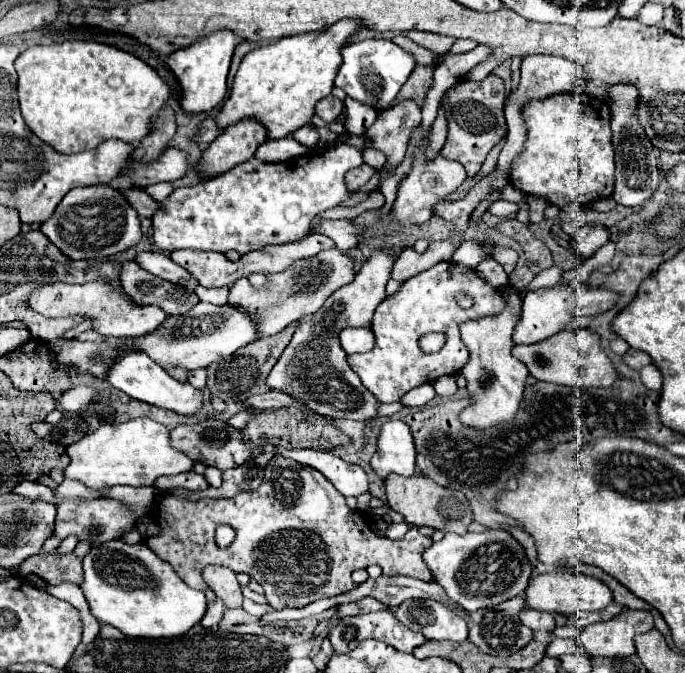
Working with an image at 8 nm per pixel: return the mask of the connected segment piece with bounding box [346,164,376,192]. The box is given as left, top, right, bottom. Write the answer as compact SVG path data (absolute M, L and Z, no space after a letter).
M368 164L358 166L358 168L350 170L350 174L346 174L346 184L348 184L348 188L350 188L352 192L356 192L356 190L362 188L374 174L376 174L376 170L370 168Z

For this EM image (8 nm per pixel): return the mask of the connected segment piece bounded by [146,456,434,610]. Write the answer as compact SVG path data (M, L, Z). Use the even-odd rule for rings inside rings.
M274 456L268 466L264 468L266 474L262 478L262 484L252 490L252 492L240 492L234 498L228 500L198 500L198 502L188 502L188 500L178 500L170 494L158 498L158 520L162 534L156 538L148 538L146 544L170 566L176 570L176 574L192 588L204 590L206 582L202 580L200 572L208 564L218 564L218 566L228 566L234 572L246 572L250 578L258 580L264 588L264 594L268 598L268 604L274 610L282 608L302 608L308 606L310 602L316 602L320 598L328 596L338 596L354 588L354 582L350 578L352 570L356 568L366 568L370 564L378 564L382 568L384 576L414 576L418 580L434 580L430 574L428 566L422 560L422 552L430 548L432 538L422 536L416 526L410 526L406 536L402 540L390 540L386 536L378 536L374 532L374 522L370 516L360 514L358 510L352 510L346 506L346 498L330 486L330 480L320 474L318 470L310 466L300 466L298 462L284 458L284 456ZM220 524L228 524L236 530L236 538L228 548L218 548L214 542L214 530Z

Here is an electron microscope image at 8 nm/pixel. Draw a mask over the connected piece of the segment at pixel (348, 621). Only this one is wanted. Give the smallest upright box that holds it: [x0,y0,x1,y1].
[328,610,428,654]

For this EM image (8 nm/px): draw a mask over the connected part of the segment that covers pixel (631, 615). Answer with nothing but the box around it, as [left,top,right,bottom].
[580,608,654,656]

